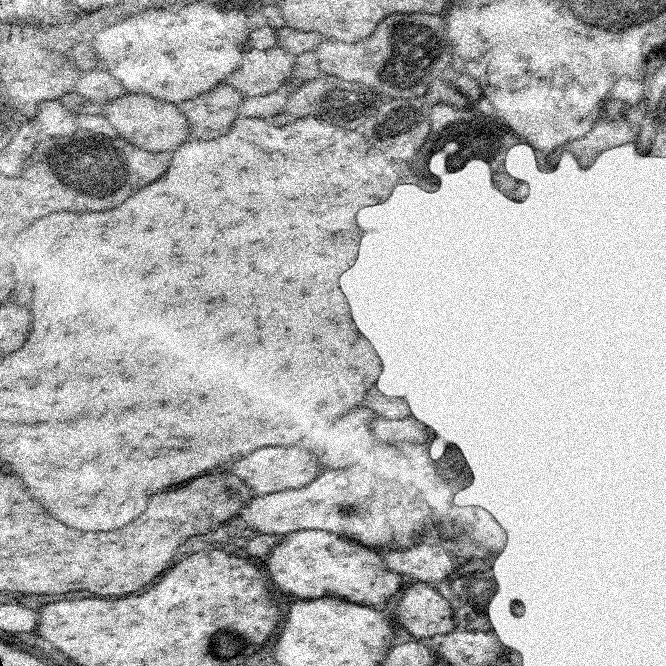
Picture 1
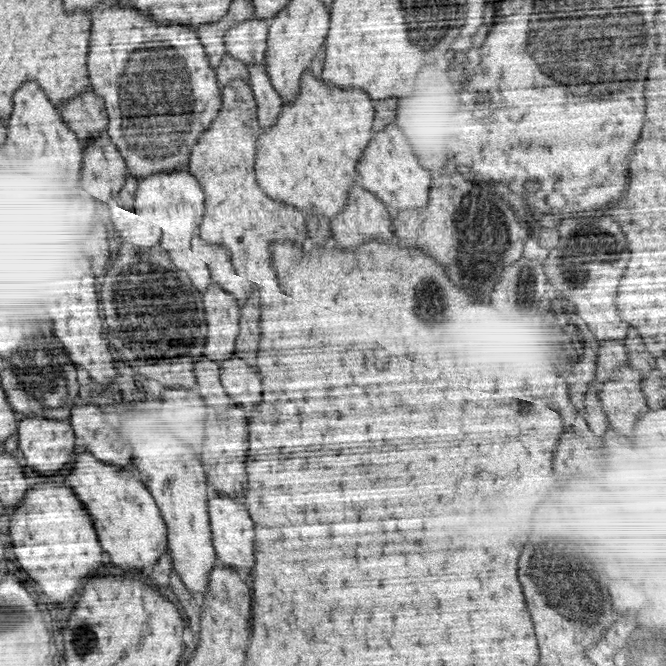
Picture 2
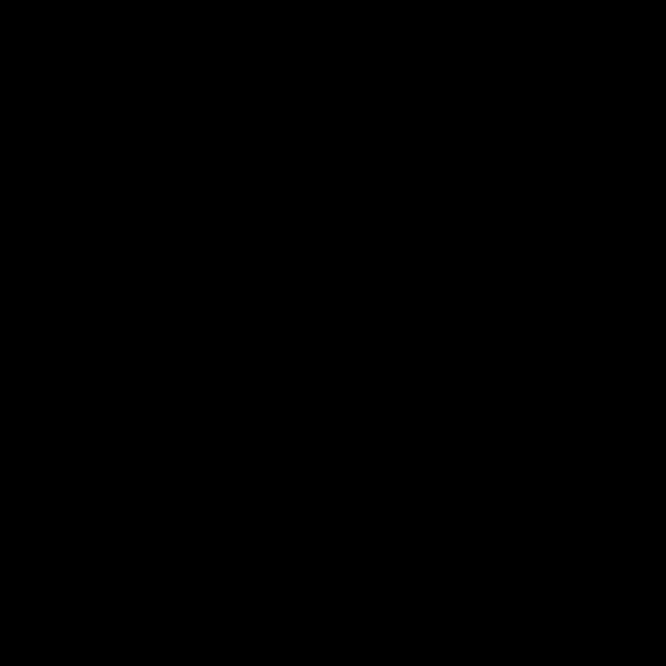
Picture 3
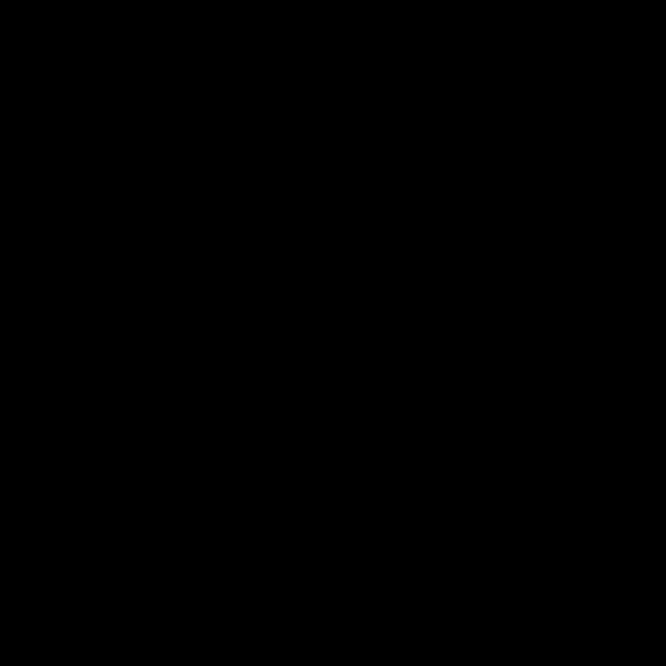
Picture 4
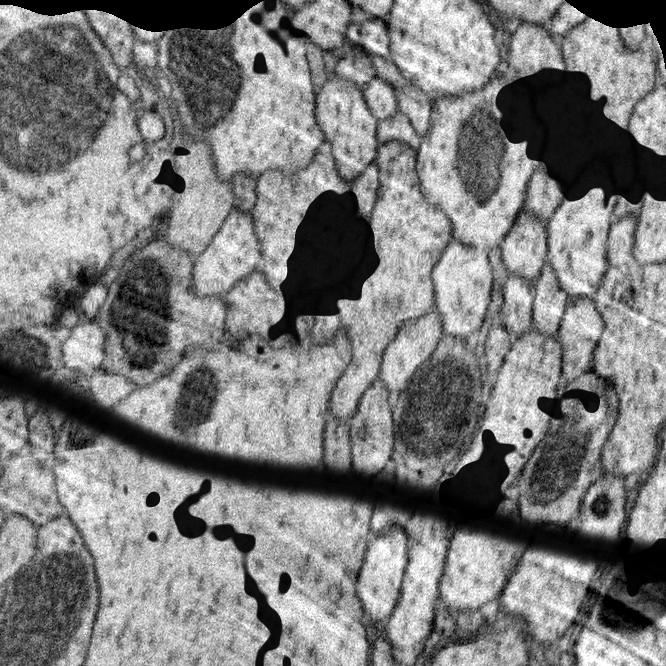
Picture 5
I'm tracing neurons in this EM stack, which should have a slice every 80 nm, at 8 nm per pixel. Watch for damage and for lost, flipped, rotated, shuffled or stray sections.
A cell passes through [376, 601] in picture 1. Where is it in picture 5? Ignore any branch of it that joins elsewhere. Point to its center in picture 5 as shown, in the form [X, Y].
[482, 558]

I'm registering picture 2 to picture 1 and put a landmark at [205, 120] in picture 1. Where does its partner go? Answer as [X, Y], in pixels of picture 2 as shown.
[564, 451]

